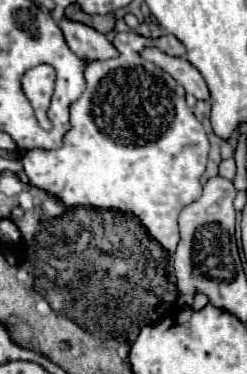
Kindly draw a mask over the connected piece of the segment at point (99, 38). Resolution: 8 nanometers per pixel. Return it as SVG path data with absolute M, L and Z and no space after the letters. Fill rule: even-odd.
M60 20L60 28L64 32L70 50L82 60L106 60L118 54L104 34L96 32L86 24Z

